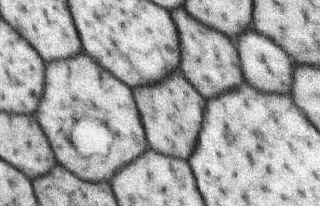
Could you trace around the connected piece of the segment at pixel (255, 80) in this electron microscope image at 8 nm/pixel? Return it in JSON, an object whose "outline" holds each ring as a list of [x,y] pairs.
{"outline":[[[251,27],[243,34],[239,34],[235,45],[243,76],[251,86],[255,86],[263,92],[285,92],[285,94],[291,92],[291,70],[293,70],[291,58],[287,56],[287,52],[281,46],[277,46],[277,42],[273,42],[271,38],[263,38],[263,34],[259,34]]]}

